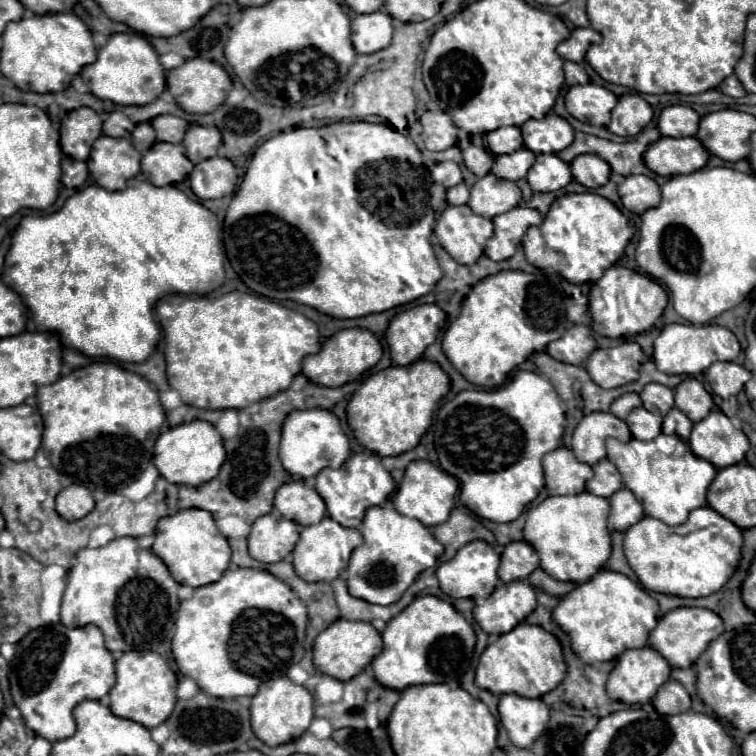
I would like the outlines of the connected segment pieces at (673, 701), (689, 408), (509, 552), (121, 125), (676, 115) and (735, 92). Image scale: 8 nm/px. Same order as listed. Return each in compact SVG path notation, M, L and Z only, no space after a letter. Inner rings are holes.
M668 680L666 684L660 686L660 690L654 698L654 708L660 714L688 712L690 710L690 694L686 692L686 688L680 682Z
M686 378L674 388L674 402L692 422L700 422L714 406L712 396L696 378Z
M512 542L502 552L502 562L498 568L498 578L502 582L526 580L540 564L534 548L528 542Z
M110 112L106 118L104 118L104 134L106 136L114 136L114 138L130 138L132 130L134 130L134 122L122 114L122 112Z
M668 106L662 110L658 120L658 130L662 136L684 138L696 136L700 116L690 106Z
M728 76L728 78L720 84L720 92L726 94L726 96L732 96L732 98L742 98L742 96L746 96L746 90L744 90L744 86L738 82L736 76Z

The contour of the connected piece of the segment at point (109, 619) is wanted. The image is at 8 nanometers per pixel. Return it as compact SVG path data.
M114 538L102 548L82 548L76 554L76 564L70 568L66 590L62 596L62 610L60 610L60 622L68 628L80 628L86 624L96 624L104 638L106 648L110 652L120 650L150 650L152 640L164 636L164 626L170 620L170 616L178 610L178 582L168 572L166 564L152 552L142 550L134 538Z

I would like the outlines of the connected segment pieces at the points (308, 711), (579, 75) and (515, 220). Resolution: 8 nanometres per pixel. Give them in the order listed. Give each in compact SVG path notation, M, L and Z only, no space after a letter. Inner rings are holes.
M286 676L260 684L258 692L252 696L252 704L250 704L252 730L268 746L280 746L280 744L286 744L286 742L302 736L308 730L312 718L314 718L312 694L304 686L294 684Z
M564 62L564 72L566 72L566 84L576 86L576 84L588 84L588 74L580 64Z
M516 206L504 214L498 214L492 220L494 236L488 240L484 254L492 260L510 258L516 252L524 232L534 224L542 224L542 220L542 214L528 206Z

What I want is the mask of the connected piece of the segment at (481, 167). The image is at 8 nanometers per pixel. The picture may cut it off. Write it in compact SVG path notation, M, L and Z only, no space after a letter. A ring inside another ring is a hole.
M470 146L464 150L464 164L470 172L474 172L476 176L486 176L494 164L494 156L486 150L486 148L480 148L480 146Z

